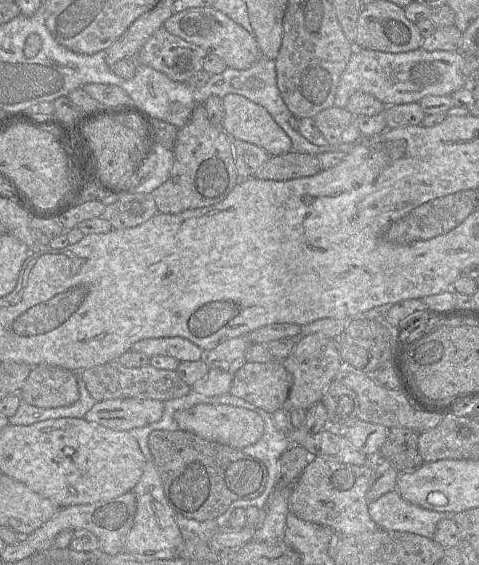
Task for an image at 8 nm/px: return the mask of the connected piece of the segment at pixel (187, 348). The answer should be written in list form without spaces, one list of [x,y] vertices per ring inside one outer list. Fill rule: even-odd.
[[[183,337],[148,338],[133,344],[132,351],[153,356],[171,356],[179,361],[204,359],[205,351]]]

